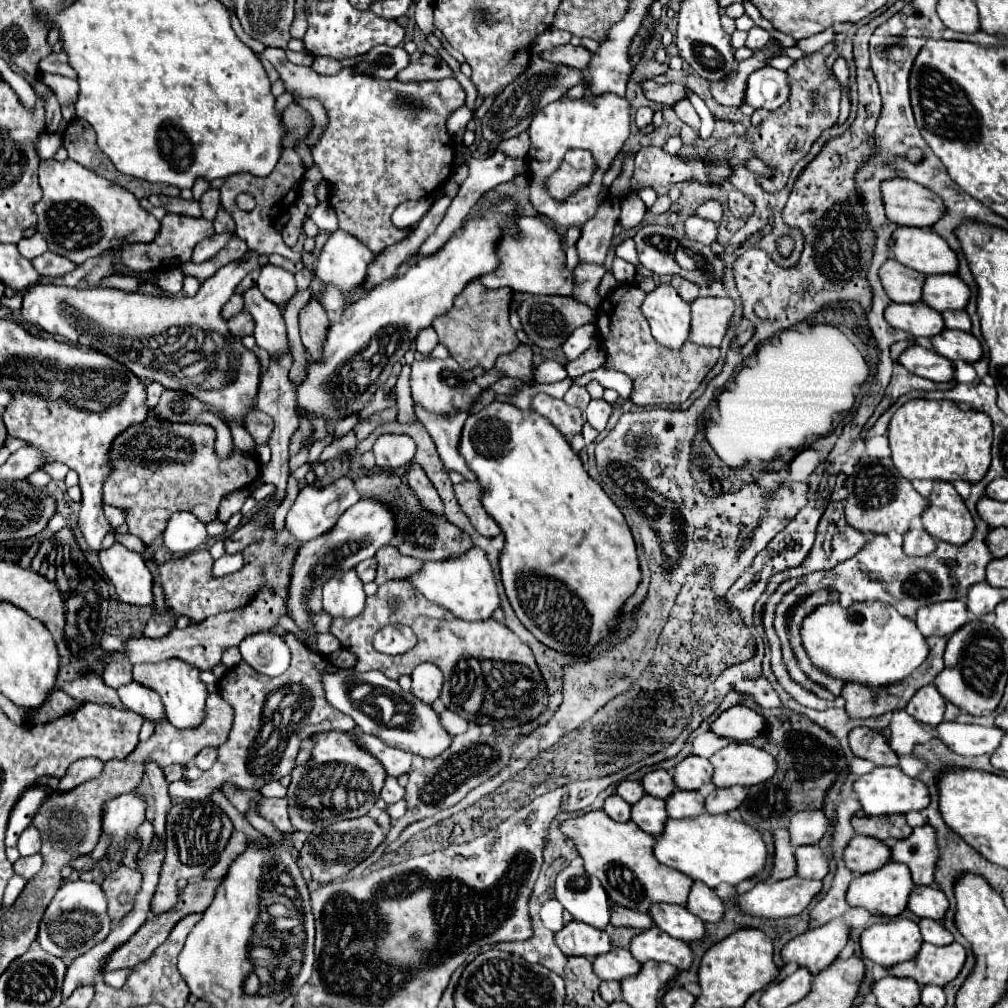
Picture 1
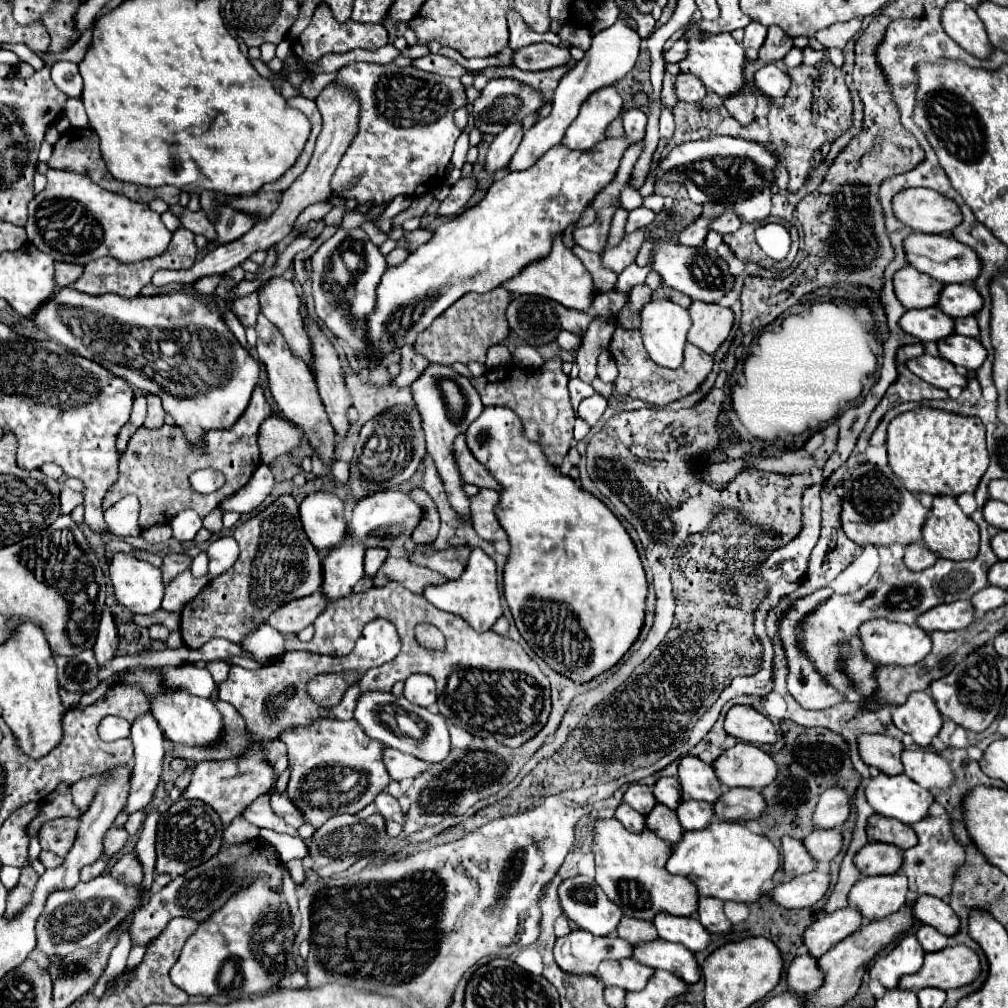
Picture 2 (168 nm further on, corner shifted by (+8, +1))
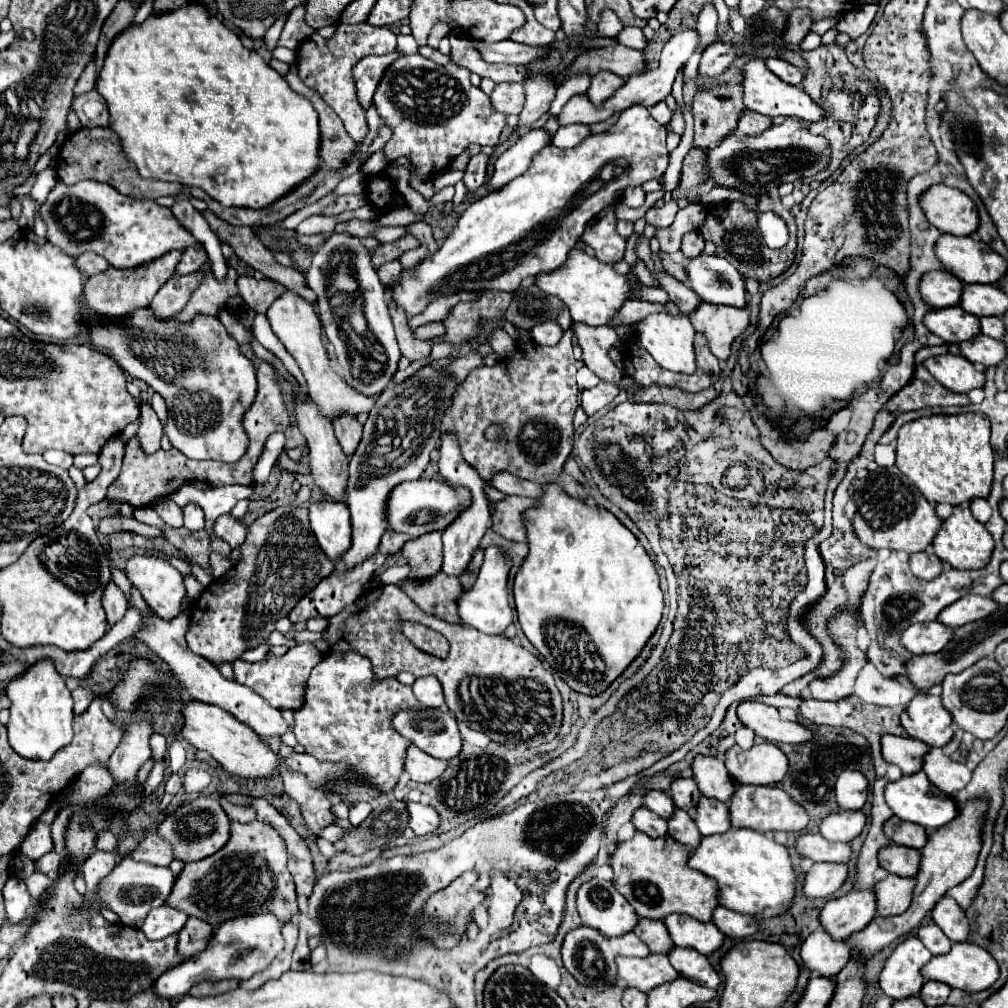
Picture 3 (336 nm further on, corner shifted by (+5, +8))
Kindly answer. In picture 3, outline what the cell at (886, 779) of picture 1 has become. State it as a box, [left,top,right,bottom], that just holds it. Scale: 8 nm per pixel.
[886,770,958,828]

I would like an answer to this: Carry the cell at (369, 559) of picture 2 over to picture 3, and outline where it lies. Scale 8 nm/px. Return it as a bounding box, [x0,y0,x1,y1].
[378,530,410,554]

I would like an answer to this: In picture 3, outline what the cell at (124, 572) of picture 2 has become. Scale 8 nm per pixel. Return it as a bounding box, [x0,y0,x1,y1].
[126,556,184,620]

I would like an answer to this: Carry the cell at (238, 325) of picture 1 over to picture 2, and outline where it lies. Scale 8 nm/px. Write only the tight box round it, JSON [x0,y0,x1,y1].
[231,293,259,327]

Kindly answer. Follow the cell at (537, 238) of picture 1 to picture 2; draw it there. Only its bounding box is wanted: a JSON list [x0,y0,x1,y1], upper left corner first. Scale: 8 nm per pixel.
[503,237,595,311]

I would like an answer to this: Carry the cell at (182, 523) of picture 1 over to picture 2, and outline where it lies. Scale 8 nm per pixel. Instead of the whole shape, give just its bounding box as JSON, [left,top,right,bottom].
[171,509,201,543]

